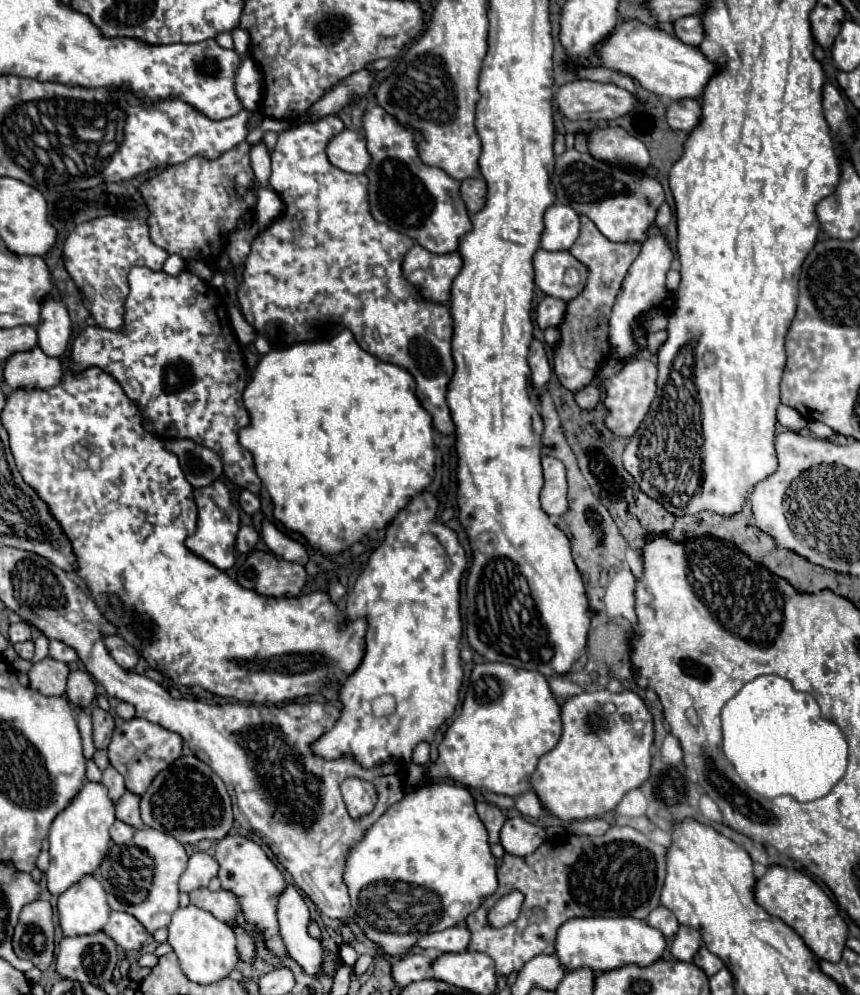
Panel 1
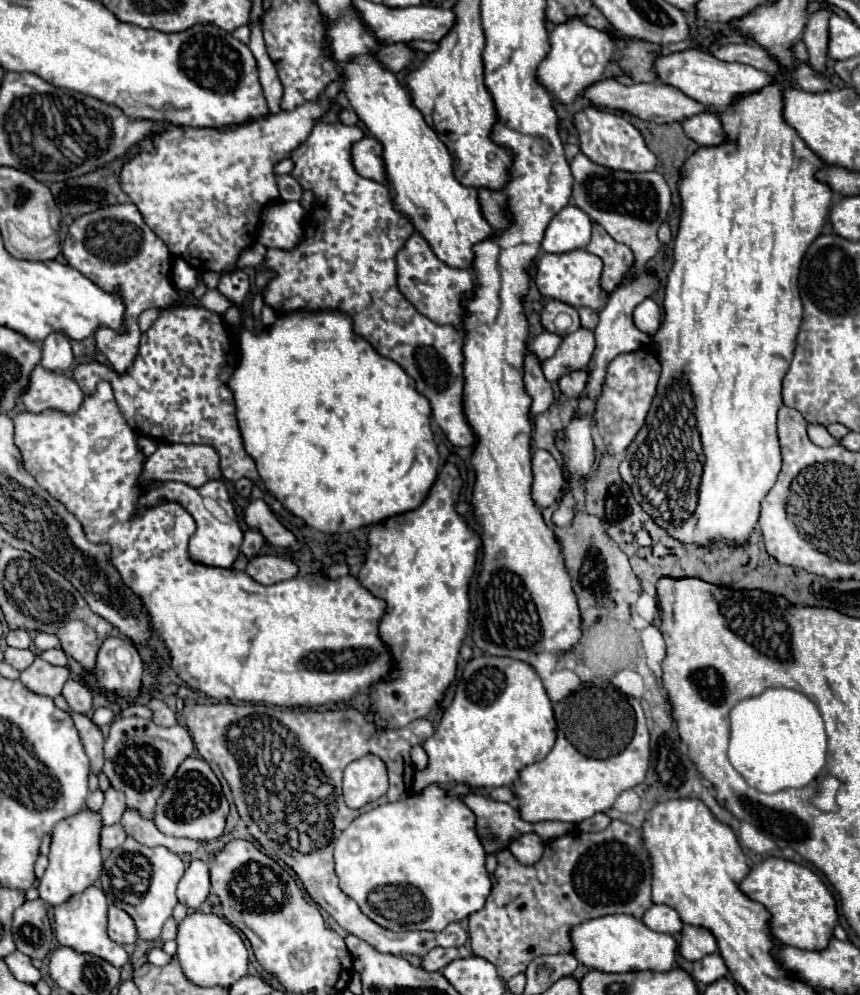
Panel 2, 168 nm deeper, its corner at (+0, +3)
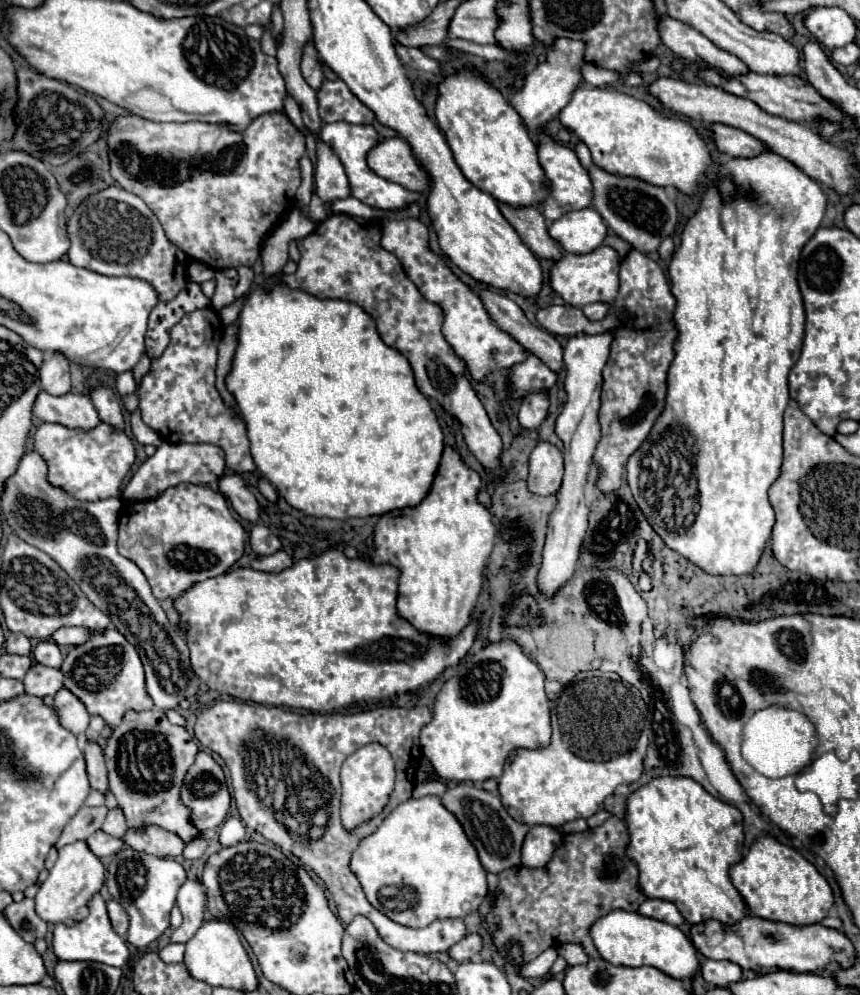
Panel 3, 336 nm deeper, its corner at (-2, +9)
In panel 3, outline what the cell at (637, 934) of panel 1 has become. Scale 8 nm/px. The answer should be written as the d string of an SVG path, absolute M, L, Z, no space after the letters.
M616 909L590 925L590 937L600 957L612 965L626 967L656 967L674 979L690 979L698 969L698 951L692 941L674 925L644 917L636 911Z

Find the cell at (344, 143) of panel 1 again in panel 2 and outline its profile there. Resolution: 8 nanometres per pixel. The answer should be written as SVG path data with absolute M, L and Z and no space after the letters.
M366 135L358 143L354 143L352 161L354 161L356 171L362 177L372 179L376 183L384 183L384 185L388 183L386 169L384 169L384 159L382 159L382 145L380 145L378 139Z

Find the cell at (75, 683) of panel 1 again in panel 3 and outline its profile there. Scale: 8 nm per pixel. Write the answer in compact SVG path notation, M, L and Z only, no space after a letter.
M60 689L54 695L54 707L60 715L60 723L72 731L74 735L80 735L86 731L88 721L90 721L90 713L88 709L84 709L84 703L68 689Z

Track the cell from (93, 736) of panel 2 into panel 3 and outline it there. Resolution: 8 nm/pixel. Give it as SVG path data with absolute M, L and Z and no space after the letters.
M86 741L84 755L86 755L86 771L88 771L90 787L104 793L108 789L108 777L106 777L102 747L96 741Z

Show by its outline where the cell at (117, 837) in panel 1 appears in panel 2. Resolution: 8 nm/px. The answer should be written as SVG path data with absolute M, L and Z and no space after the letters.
M102 827L100 831L100 847L106 851L114 851L114 847L122 845L126 839L126 833L122 831L122 827Z

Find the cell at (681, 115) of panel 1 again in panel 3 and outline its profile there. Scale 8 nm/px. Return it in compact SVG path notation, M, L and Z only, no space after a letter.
M708 125L712 139L716 143L716 149L730 155L730 157L754 157L760 151L764 151L764 143L760 143L756 137L730 127L730 125Z

